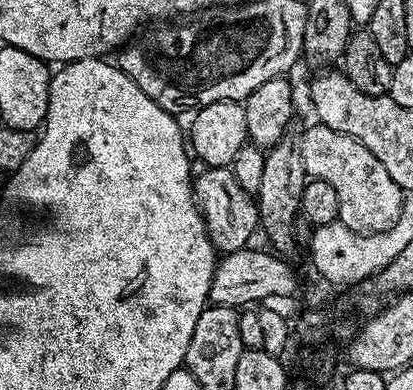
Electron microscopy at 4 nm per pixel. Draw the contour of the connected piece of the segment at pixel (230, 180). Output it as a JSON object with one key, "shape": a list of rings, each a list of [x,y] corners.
{"shape":[[[212,166],[202,171],[204,174],[196,173],[193,178],[193,189],[195,191],[195,202],[207,225],[207,235],[216,251],[223,254],[232,254],[244,249],[247,242],[254,236],[255,230],[260,229],[259,208],[256,199],[247,193],[241,184],[237,184],[237,176],[226,166]]]}

